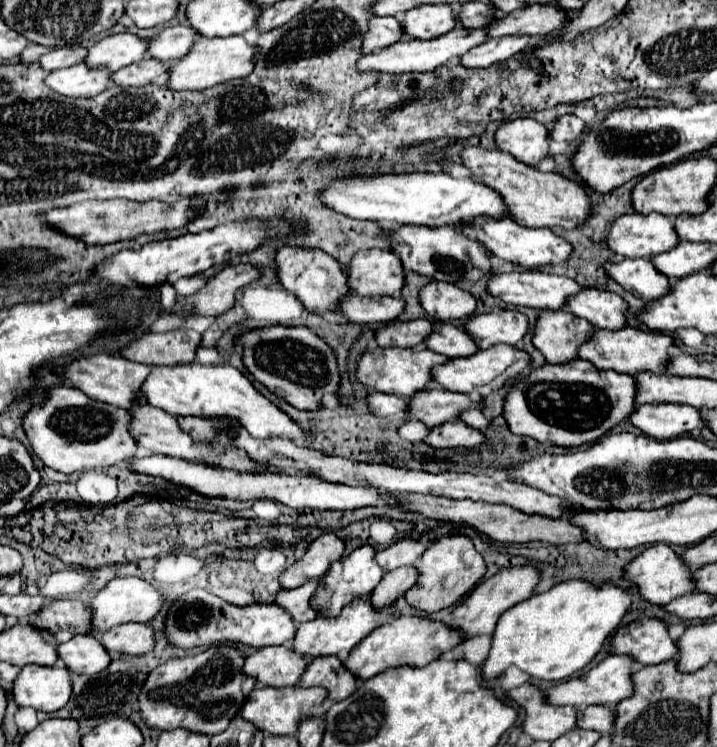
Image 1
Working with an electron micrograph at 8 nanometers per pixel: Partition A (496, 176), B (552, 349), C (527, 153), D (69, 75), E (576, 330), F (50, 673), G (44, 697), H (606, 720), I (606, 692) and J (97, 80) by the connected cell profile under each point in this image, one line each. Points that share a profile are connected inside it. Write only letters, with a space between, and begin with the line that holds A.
A
B E
C
D J
F G
H
I

